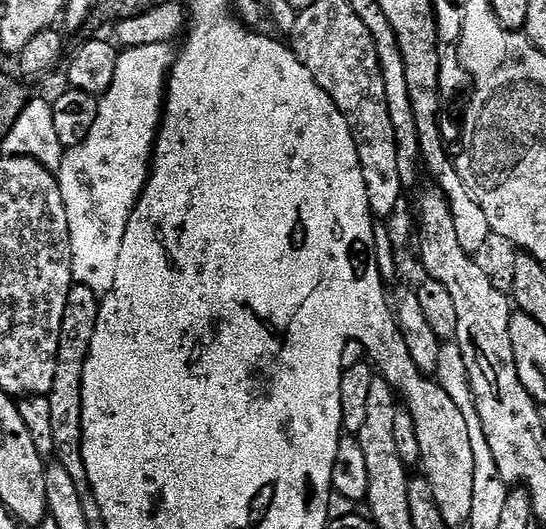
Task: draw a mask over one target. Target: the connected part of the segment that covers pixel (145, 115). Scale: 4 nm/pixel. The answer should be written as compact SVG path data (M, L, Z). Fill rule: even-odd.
M145 43L124 48L116 56L113 83L99 97L99 110L93 127L80 145L74 145L64 152L63 162L57 171L61 199L65 199L65 215L69 215L71 275L74 284L89 287L100 295L111 290L113 275L117 273L117 255L121 253L121 239L125 239L125 227L151 172L165 86L173 60L171 48L168 43Z

